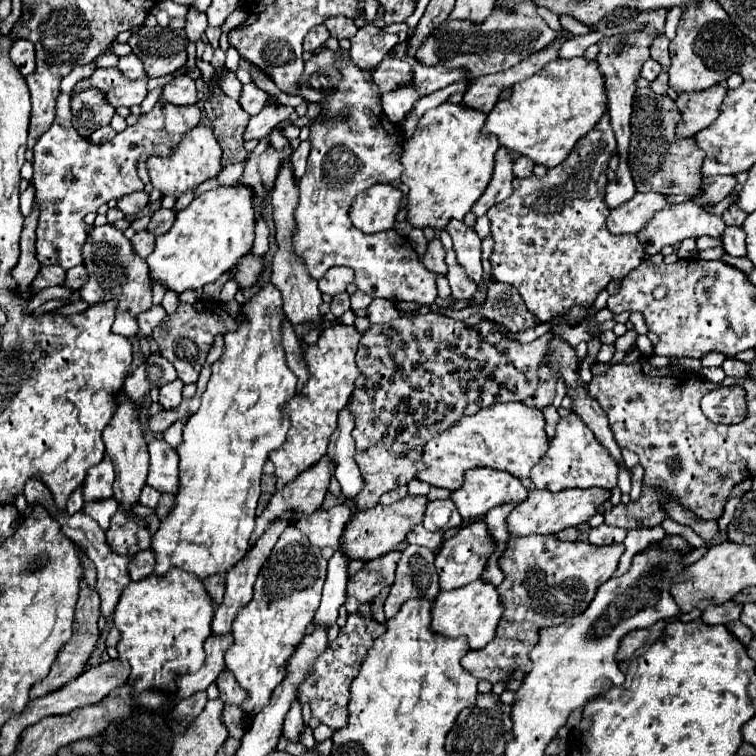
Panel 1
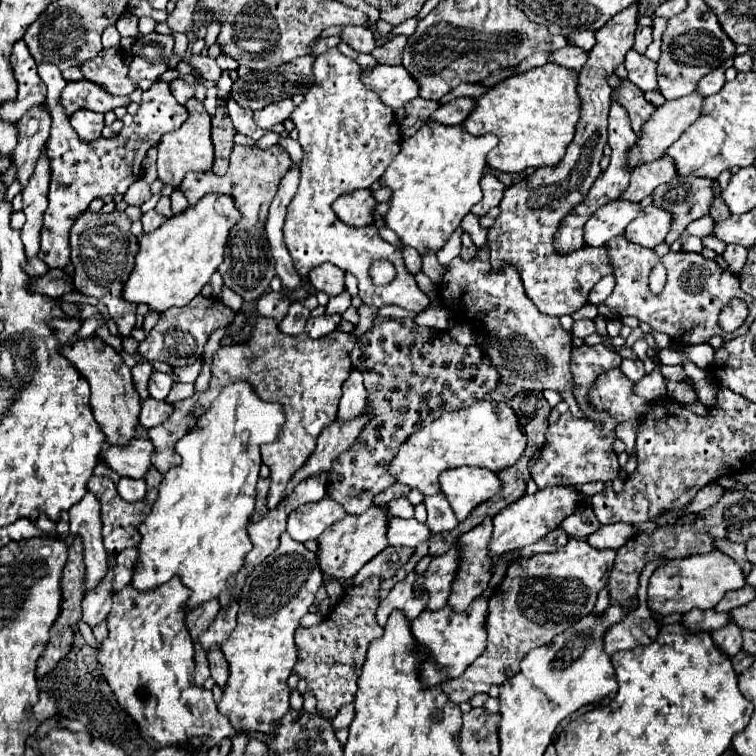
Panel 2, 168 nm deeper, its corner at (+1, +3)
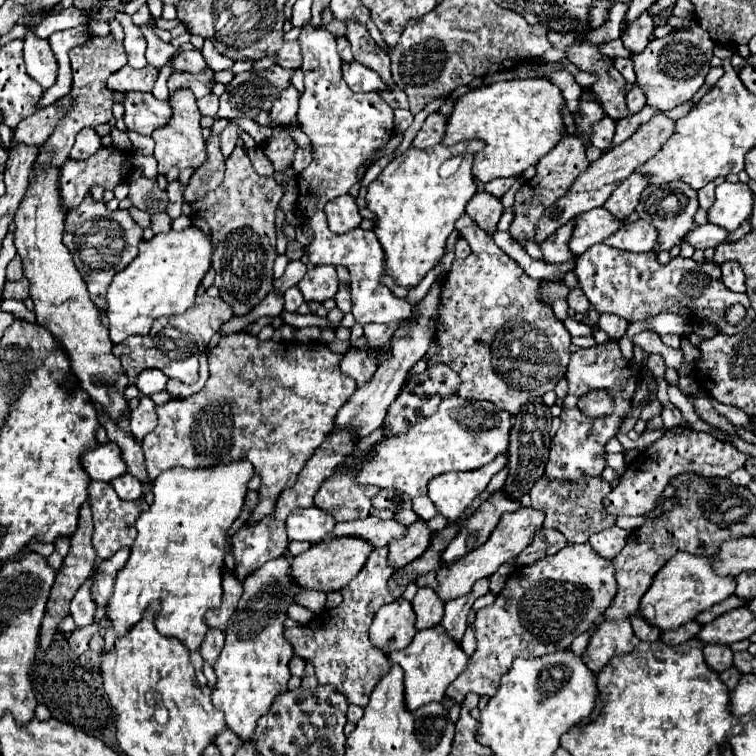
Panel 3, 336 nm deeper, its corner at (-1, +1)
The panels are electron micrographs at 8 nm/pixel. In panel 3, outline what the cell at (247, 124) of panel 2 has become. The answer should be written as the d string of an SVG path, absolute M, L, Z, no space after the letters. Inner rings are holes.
M228 124L228 128L222 130L220 134L220 150L224 154L224 158L228 158L236 146L236 140L238 140L238 132L240 128L236 124Z

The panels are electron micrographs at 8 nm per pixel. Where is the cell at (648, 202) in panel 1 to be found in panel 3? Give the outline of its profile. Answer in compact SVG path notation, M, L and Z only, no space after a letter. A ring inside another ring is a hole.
M602 208L582 212L574 218L574 230L568 240L568 248L574 256L580 256L592 244L598 244L610 234L614 234L618 226L622 226L622 222L614 222L612 214L606 214L606 210Z

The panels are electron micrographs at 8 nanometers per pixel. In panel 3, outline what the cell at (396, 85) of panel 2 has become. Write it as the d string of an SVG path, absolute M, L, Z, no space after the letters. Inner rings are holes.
M342 62L342 76L352 92L374 92L374 90L386 90L386 84L378 74L360 62Z

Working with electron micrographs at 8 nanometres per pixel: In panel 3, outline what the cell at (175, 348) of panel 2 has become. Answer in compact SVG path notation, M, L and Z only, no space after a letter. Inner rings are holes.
M202 294L196 298L194 306L184 314L162 316L152 324L146 336L134 336L126 342L120 342L112 348L112 352L120 358L122 368L128 376L126 386L132 386L136 382L136 376L146 368L158 368L168 378L178 378L184 384L194 384L198 380L198 356L208 346L210 338L220 330L220 326L232 316L234 314L230 306L226 306L222 298L210 298L208 294Z

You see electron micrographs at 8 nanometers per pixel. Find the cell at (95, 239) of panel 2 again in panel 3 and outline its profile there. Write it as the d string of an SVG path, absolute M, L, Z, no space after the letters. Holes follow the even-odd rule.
M88 194L80 206L70 208L66 212L64 220L64 246L70 250L76 268L80 270L92 302L104 310L106 306L106 286L114 278L118 270L124 270L136 256L138 256L138 244L144 230L132 220L128 210L108 210L104 200L94 200L92 194Z

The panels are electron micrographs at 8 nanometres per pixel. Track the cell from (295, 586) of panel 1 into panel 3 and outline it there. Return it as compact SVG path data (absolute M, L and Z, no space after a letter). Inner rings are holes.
M280 556L244 580L244 594L226 626L226 644L214 664L216 686L212 690L212 704L224 712L226 726L242 740L250 738L258 718L270 710L272 700L288 690L288 660L294 652L284 638L284 620L286 608L294 604L292 598L300 592L290 582L288 570L290 556Z

